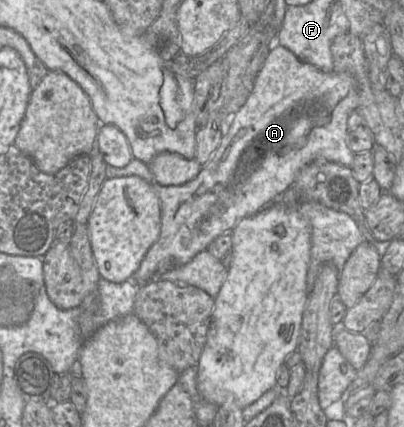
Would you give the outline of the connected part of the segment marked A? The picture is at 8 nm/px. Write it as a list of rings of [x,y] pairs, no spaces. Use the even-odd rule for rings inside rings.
[[[281,45],[273,48],[256,77],[246,103],[231,118],[228,134],[222,137],[218,148],[199,174],[179,186],[153,183],[161,205],[160,234],[143,257],[133,281],[141,285],[188,263],[217,237],[230,233],[240,220],[274,202],[293,185],[299,172],[310,162],[325,159],[351,167],[355,154],[347,145],[347,121],[351,113],[356,111],[358,99],[357,83],[349,74],[323,72],[303,62]]]

